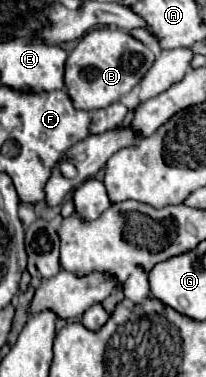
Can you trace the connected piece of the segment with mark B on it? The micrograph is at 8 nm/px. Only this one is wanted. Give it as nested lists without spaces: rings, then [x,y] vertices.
[[[117,27],[93,29],[79,39],[77,47],[67,57],[65,87],[77,109],[101,109],[127,95],[147,75],[153,63],[155,55],[151,53],[151,49],[135,39],[129,31]]]

